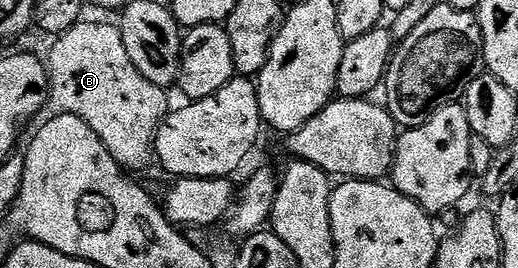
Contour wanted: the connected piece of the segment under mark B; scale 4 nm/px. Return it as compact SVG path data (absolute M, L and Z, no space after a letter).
M77 23L67 32L58 33L51 53L45 56L51 79L50 107L55 107L60 116L81 118L105 142L105 150L123 169L143 168L152 163L155 135L169 115L168 93L133 66L123 33L116 25L87 23Z

